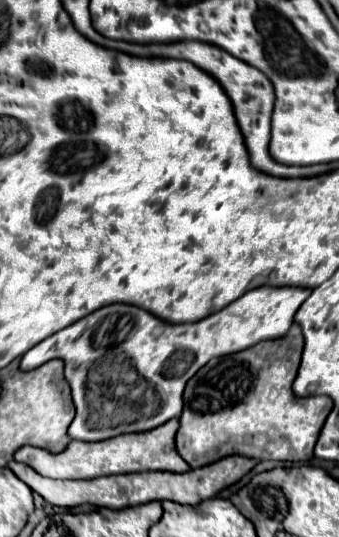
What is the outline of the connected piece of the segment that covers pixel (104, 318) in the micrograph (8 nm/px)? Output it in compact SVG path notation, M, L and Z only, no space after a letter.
M257 287L247 291L243 297L235 299L221 311L197 321L197 323L183 323L171 325L163 323L161 319L153 317L151 313L133 307L133 305L107 305L89 313L87 317L75 321L73 325L53 333L51 337L43 339L35 347L31 347L21 357L21 369L35 369L51 359L61 359L65 363L65 379L71 387L73 403L75 403L75 419L67 429L71 439L79 441L103 441L123 433L137 433L149 431L163 425L169 419L179 417L183 411L183 389L185 383L213 357L231 355L243 351L263 339L283 337L293 323L295 311L301 303L309 297L309 289L301 287Z

